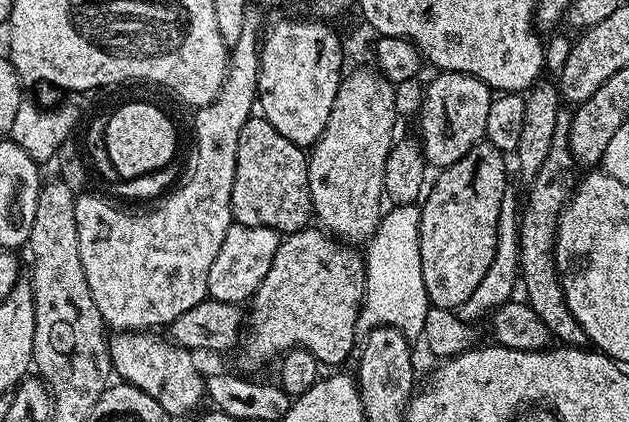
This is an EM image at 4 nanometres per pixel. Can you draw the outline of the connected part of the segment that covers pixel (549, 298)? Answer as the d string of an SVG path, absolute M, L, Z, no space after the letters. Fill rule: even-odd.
M559 112L556 119L556 135L552 135L548 155L540 171L536 171L533 181L529 182L530 194L527 197L525 194L518 224L518 268L520 282L525 287L524 301L543 320L551 338L558 340L559 337L562 340L559 342L566 347L582 347L587 344L584 327L580 327L572 311L568 311L562 280L558 277L558 268L554 262L554 240L558 234L558 220L561 219L566 204L574 196L576 188L576 162L570 150L570 118L569 112Z

